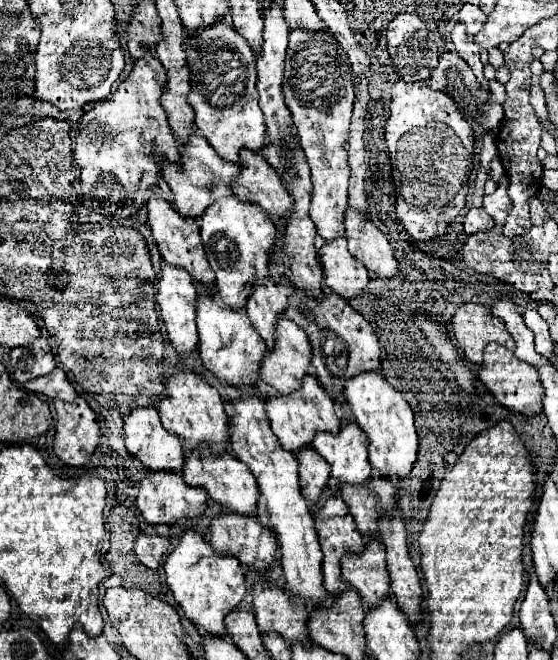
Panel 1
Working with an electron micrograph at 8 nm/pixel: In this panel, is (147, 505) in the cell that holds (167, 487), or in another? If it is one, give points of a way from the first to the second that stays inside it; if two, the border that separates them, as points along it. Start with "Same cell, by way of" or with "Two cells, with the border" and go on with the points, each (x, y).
Same cell, by way of (160, 498)

